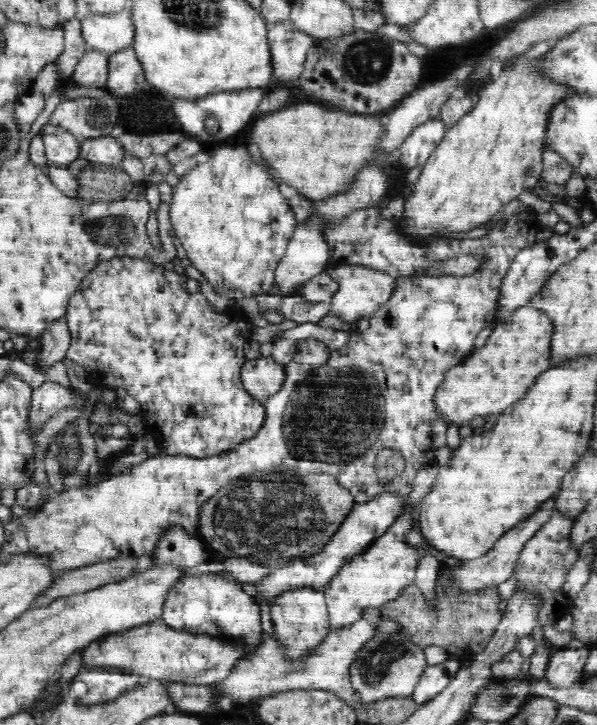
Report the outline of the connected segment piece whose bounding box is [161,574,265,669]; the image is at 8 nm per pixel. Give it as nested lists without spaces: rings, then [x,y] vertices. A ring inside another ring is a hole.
[[[230,575],[184,576],[168,593],[162,607],[161,621],[173,631],[208,635],[208,638],[216,637],[218,640],[238,645],[242,652],[240,658],[236,658],[233,669],[237,669],[241,660],[249,659],[265,643],[260,606]]]

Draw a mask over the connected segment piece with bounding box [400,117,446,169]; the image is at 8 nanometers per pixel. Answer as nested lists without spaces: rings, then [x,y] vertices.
[[[438,117],[417,124],[400,146],[403,164],[405,164],[406,168],[411,169],[419,164],[424,166],[430,154],[432,154],[432,150],[436,148],[443,138],[445,130],[446,127],[443,121]]]

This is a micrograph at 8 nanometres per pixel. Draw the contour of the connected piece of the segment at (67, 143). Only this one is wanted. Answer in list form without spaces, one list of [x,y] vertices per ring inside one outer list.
[[[49,121],[38,136],[41,136],[44,154],[50,165],[66,168],[78,158],[79,141],[64,128]]]

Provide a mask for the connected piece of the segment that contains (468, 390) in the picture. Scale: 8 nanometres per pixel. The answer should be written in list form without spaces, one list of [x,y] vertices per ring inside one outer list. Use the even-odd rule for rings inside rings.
[[[531,303],[517,308],[508,322],[494,326],[483,348],[476,349],[460,366],[447,372],[446,380],[435,396],[435,402],[450,424],[467,425],[474,416],[494,419],[520,400],[534,384],[536,376],[553,366],[555,330],[555,320],[548,312]]]

